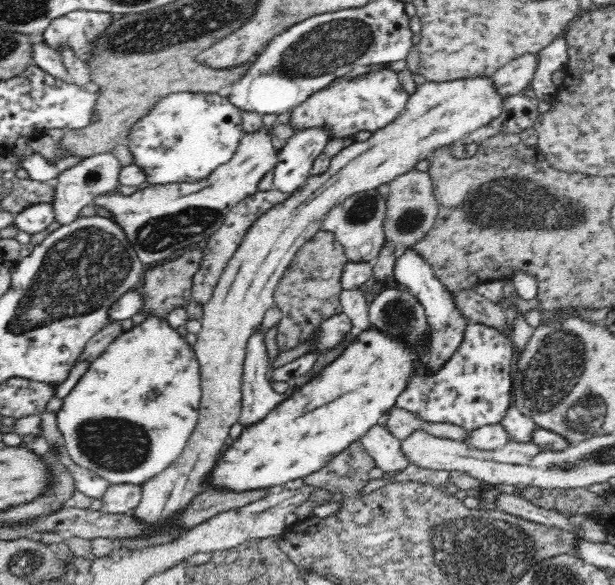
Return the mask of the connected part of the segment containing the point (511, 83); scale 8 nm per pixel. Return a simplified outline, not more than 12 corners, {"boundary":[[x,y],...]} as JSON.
{"boundary":[[538,53],[519,55],[491,79],[503,98],[532,82]]}

